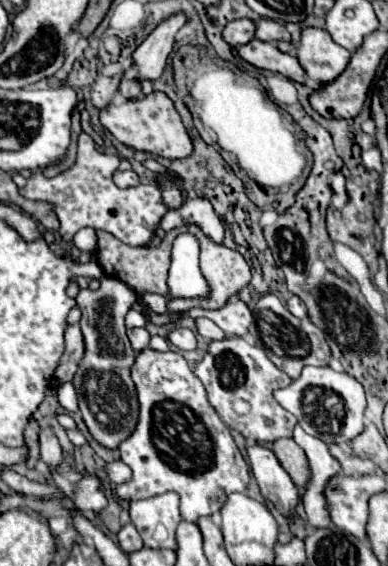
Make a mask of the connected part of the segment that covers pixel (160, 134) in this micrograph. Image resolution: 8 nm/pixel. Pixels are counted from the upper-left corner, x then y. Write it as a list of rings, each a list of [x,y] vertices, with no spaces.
[[[151,92],[145,98],[125,100],[119,106],[109,104],[107,108],[101,110],[99,120],[119,142],[123,142],[125,146],[139,150],[139,152],[155,154],[161,158],[185,158],[193,150],[191,138],[177,114],[173,102],[163,92]]]

